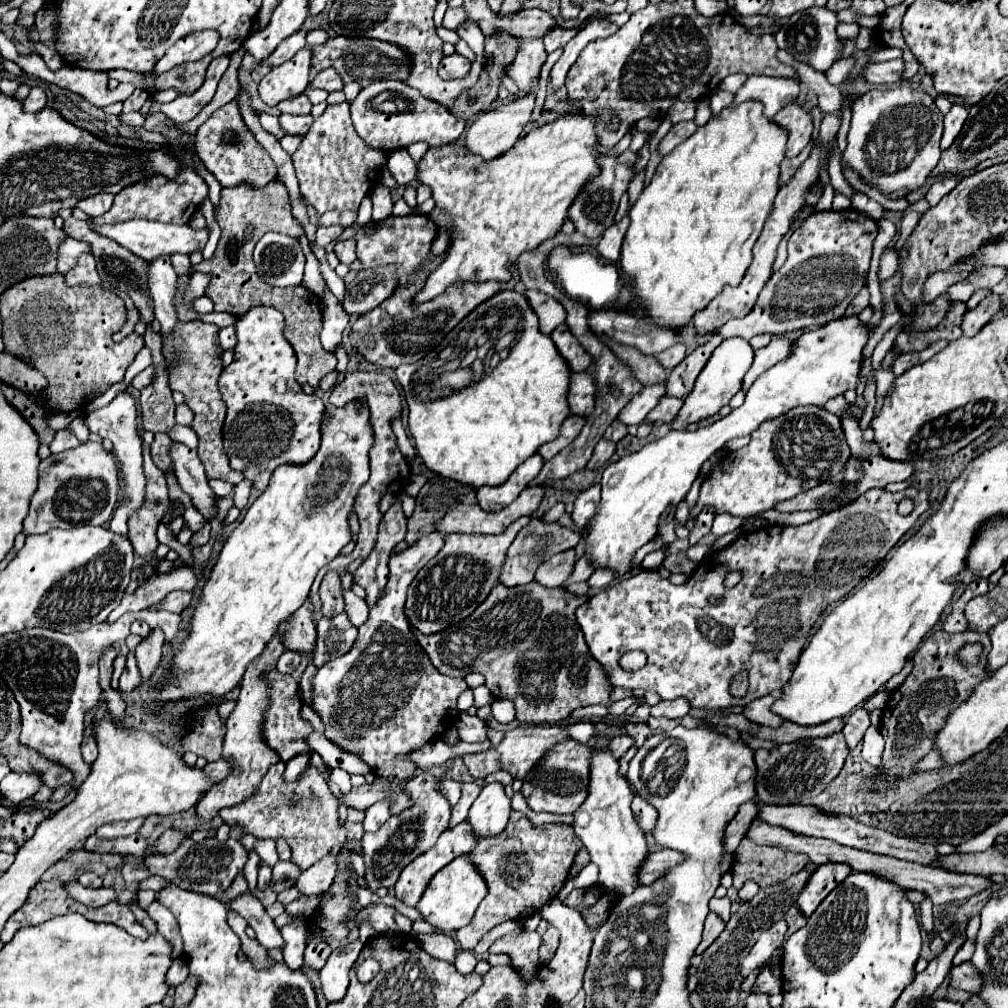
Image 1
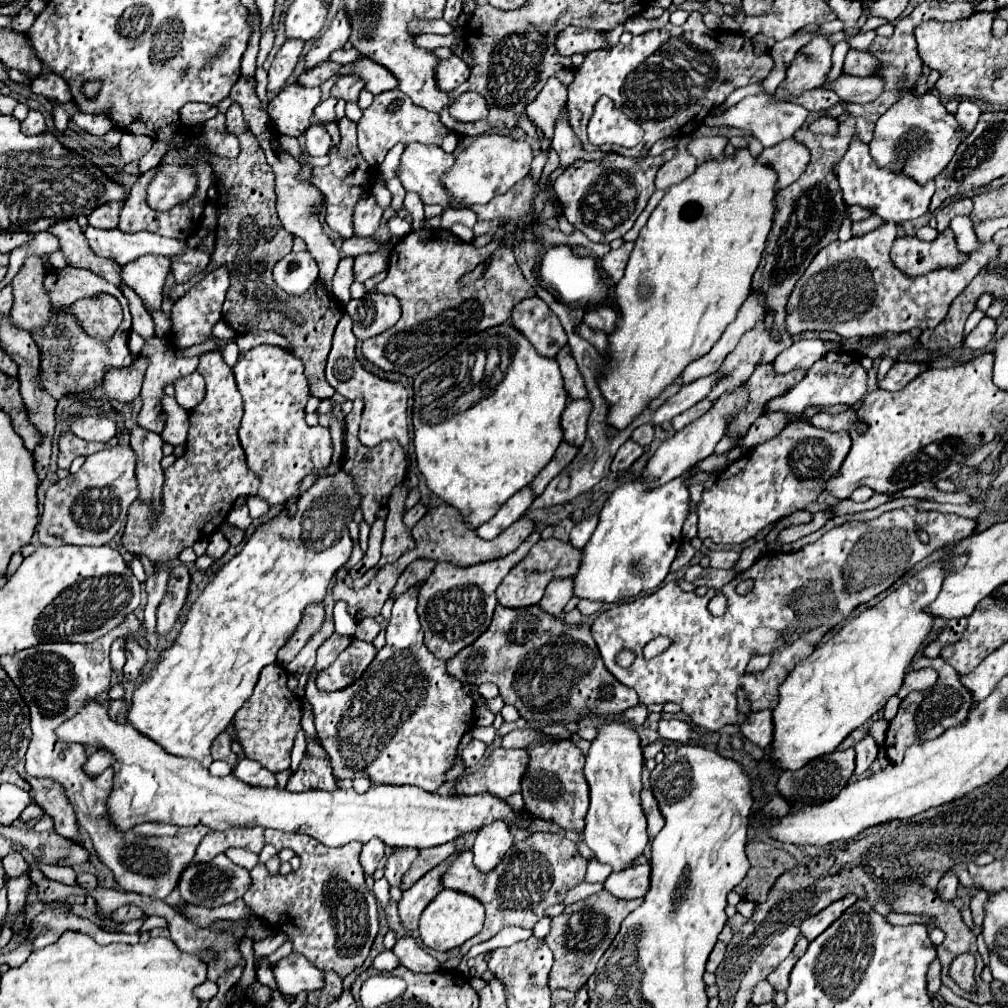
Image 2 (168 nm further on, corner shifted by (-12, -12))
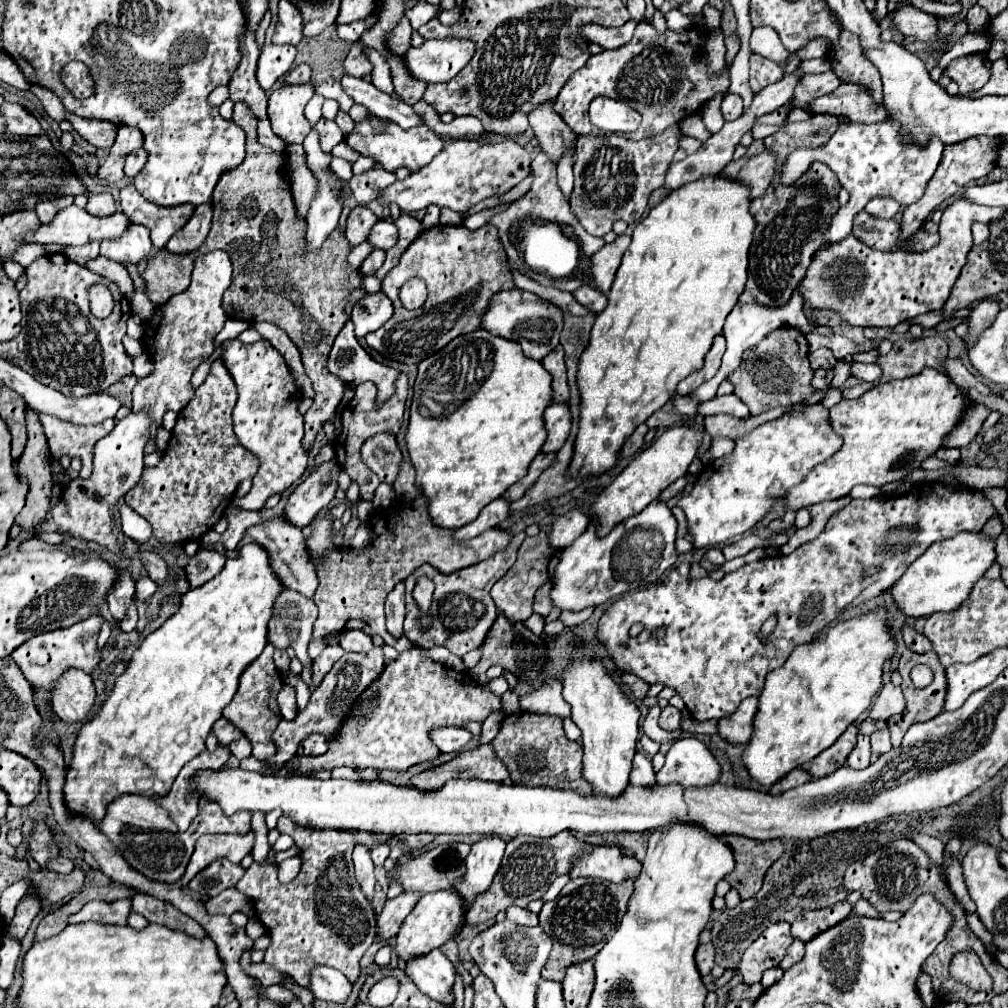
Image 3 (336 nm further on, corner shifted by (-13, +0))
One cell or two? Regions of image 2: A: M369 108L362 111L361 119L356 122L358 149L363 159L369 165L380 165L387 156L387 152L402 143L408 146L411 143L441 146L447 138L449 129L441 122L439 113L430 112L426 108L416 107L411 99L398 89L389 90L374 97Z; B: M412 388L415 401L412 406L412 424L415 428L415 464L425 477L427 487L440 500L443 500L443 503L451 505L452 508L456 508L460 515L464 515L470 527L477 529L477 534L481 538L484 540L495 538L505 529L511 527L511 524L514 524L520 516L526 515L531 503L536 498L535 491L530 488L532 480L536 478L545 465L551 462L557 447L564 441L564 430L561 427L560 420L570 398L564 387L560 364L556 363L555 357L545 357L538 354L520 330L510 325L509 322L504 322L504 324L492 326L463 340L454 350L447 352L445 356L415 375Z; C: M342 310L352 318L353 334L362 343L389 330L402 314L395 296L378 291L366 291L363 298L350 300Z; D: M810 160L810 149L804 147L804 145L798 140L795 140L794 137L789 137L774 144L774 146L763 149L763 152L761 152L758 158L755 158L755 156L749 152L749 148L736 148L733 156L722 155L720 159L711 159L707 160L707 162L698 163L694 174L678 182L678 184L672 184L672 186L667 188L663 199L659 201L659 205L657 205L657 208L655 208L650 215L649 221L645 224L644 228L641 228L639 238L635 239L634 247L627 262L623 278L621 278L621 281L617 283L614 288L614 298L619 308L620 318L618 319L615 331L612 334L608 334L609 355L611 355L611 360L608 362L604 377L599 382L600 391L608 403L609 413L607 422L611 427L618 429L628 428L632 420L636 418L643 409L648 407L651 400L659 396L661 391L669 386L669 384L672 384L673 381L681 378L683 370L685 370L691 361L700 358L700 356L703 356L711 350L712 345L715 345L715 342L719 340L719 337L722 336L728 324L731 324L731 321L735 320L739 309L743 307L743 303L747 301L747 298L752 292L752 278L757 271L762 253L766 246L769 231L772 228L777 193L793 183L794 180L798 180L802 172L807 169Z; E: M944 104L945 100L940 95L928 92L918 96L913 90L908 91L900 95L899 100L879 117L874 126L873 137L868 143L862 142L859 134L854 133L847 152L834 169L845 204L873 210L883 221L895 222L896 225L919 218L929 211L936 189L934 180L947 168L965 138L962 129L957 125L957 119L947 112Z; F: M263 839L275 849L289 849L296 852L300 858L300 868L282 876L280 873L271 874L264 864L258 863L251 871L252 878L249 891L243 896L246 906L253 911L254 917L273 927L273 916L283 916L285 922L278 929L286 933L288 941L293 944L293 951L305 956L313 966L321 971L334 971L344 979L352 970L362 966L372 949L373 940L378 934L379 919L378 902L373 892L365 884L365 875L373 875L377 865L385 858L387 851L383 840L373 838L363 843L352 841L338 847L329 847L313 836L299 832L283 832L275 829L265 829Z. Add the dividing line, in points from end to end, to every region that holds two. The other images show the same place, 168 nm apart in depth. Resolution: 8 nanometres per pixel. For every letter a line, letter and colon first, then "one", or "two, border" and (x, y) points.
A: one
B: two, border (529, 485), (527, 484), (519, 489), (493, 515), (476, 528)
C: one
D: two, border (758, 158), (760, 162), (768, 165), (775, 172), (775, 188), (777, 191)
E: two, border (868, 143), (870, 157), (879, 167), (901, 172), (916, 183), (933, 181)
F: two, border (363, 844), (359, 853), (359, 865), (364, 873)

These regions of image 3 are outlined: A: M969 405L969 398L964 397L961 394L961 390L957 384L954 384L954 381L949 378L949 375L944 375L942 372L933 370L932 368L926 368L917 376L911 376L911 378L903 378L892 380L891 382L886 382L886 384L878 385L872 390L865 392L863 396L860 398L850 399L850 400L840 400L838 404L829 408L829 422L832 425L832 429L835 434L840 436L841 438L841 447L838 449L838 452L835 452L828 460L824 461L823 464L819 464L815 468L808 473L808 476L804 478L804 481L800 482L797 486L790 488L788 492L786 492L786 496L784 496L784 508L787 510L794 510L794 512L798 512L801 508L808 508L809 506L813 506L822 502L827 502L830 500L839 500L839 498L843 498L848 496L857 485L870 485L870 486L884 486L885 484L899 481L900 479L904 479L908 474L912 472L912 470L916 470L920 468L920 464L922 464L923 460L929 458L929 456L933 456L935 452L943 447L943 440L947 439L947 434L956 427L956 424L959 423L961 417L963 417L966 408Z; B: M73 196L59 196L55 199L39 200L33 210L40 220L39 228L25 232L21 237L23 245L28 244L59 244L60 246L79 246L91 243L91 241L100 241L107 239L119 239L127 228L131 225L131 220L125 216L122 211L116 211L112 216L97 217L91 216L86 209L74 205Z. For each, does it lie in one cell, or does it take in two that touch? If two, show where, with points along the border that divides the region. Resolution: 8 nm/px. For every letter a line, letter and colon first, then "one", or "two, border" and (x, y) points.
A: one
B: two, border (72, 202), (70, 205), (62, 207), (49, 221), (41, 223)

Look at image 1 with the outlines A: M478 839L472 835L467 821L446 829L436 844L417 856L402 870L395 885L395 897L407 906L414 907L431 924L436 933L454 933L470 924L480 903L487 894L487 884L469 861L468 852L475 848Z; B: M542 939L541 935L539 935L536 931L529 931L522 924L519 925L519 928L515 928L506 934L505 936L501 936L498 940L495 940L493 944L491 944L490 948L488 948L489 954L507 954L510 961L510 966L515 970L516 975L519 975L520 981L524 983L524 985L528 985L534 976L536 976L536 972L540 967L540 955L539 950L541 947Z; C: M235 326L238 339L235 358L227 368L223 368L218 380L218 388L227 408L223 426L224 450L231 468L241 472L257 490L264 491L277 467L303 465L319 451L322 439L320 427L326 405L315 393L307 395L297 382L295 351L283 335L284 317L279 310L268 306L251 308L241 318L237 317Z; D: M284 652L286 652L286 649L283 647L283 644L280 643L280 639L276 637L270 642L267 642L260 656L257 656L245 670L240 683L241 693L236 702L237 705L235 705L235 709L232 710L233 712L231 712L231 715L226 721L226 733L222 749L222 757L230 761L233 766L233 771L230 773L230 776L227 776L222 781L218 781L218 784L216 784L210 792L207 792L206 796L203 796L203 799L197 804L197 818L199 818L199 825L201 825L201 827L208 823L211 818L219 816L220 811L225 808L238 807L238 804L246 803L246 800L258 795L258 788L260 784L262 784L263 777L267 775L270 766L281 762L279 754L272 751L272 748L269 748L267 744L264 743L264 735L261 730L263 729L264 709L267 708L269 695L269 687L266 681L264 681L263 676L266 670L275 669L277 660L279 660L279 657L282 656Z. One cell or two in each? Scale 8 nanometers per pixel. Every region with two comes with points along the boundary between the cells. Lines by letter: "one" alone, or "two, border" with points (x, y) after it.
A: two, border (467, 854), (459, 855), (447, 863), (428, 882), (414, 906)
B: one
C: one
D: one

